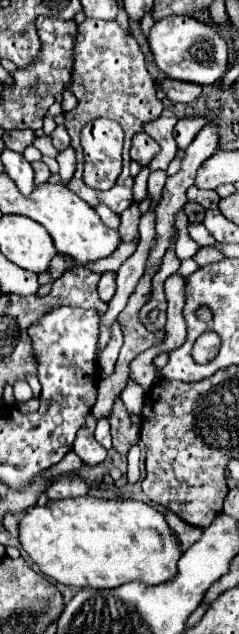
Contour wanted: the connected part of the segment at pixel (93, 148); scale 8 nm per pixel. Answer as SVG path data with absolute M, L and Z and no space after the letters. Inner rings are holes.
M94 119L82 129L84 175L82 181L106 191L115 184L122 171L124 131L112 119Z

